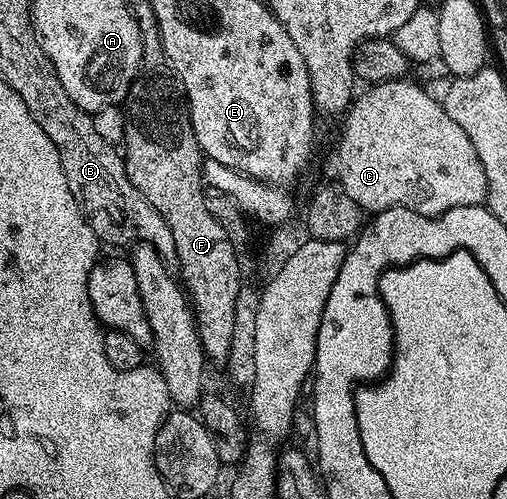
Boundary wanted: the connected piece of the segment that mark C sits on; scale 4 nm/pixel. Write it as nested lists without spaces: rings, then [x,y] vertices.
[[[404,78],[375,83],[354,98],[344,116],[345,128],[337,143],[336,178],[339,185],[365,213],[410,207],[422,217],[436,217],[452,207],[482,206],[489,190],[475,145],[471,145],[467,133],[463,133],[463,129],[447,117],[444,106],[438,100],[436,103],[419,84],[409,82],[408,78]]]

